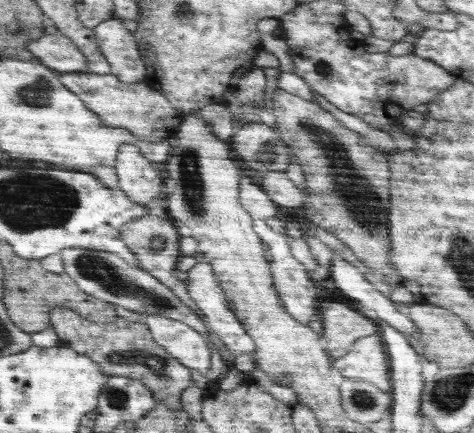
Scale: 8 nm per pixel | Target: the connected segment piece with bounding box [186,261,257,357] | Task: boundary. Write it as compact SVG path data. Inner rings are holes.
M197 262L188 271L189 283L186 284L187 291L190 295L190 300L194 302L197 308L202 312L205 322L208 323L210 331L214 332L228 350L230 354L234 356L240 356L244 353L252 353L257 349L256 344L253 343L253 339L250 338L248 332L245 331L244 324L240 322L240 319L234 314L229 302L226 302L224 291L219 284L219 280L215 277L213 267L207 262Z

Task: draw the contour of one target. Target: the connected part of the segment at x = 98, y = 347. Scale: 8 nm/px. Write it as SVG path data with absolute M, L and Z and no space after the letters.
M56 307L52 311L53 328L58 335L58 347L69 347L85 354L98 366L102 374L122 376L142 381L151 391L158 404L164 403L182 409L182 392L192 384L189 368L182 366L164 347L158 345L144 321L130 323L116 318L114 323L94 323L78 315L68 307Z

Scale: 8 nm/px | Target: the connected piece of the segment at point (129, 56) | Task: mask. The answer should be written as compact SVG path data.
M111 18L93 28L98 46L112 67L111 73L117 75L123 83L136 84L144 80L144 66L141 54L136 50L135 36L132 36L122 19Z

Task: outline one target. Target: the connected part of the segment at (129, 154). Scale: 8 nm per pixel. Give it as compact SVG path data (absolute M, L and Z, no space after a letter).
M125 144L113 166L118 175L117 187L134 202L148 206L162 188L162 166L149 161L133 144Z

